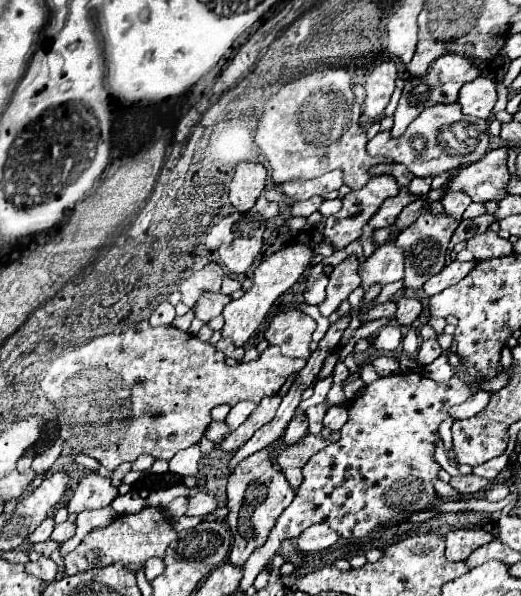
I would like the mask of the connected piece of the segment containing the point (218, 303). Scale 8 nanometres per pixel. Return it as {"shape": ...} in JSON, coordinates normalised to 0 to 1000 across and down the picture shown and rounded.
{"shape":[[[392,490],[392,497],[384,497],[384,503],[376,507],[369,520],[376,534],[384,534],[388,540],[403,540],[411,530],[426,527],[438,507],[441,507],[441,497],[430,497],[422,490]]]}

